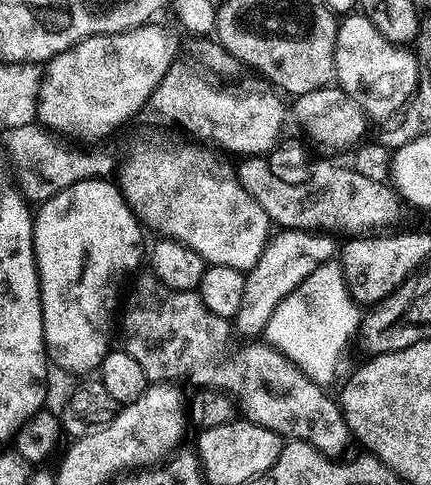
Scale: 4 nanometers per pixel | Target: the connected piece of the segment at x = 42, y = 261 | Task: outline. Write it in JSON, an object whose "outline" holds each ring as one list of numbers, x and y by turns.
{"outline":[[99,176,59,190,53,198,39,203,32,223,32,247,36,253,36,272,40,276,44,348,51,365,77,376,91,370,92,373,99,371,113,345,112,317,118,314,116,289,127,280,128,274,137,273,136,258,146,254,143,233,142,223,128,207,119,185,115,181,103,182]]}

